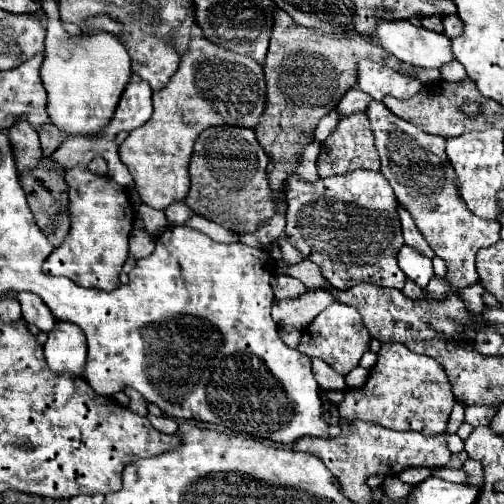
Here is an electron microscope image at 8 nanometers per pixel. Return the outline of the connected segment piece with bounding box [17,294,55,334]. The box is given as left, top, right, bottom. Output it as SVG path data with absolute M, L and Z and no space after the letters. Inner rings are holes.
M19 294L17 296L21 308L23 308L23 318L37 326L41 332L51 332L55 326L55 316L51 316L51 312L47 310L47 306L43 306L43 302L39 302L39 298L35 298L35 294Z

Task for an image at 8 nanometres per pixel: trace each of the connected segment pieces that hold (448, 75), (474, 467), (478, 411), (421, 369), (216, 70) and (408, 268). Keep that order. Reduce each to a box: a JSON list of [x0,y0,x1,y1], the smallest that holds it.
[[441,60,467,84],[463,458,483,486],[465,404,499,426],[339,344,455,436],[119,26,267,210],[399,246,435,286]]

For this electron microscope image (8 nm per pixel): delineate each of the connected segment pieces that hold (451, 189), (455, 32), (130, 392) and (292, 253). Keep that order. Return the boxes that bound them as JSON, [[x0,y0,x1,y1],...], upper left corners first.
[[365,100,501,288],[443,14,461,38],[123,388,147,416],[281,238,305,264]]

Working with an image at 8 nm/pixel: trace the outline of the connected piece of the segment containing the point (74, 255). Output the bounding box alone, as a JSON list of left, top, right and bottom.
[43,176,135,288]

